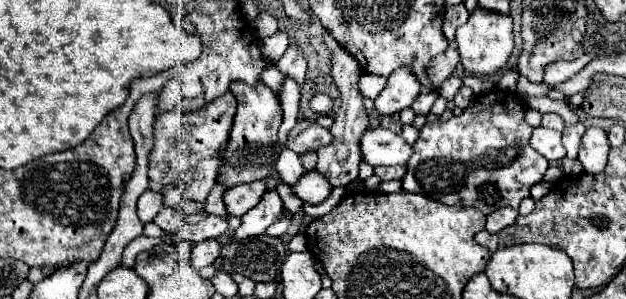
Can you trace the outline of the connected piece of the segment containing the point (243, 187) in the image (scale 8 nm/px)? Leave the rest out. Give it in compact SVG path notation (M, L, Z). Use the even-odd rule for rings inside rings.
M257 180L257 182L249 182L249 184L239 184L235 188L225 190L223 202L225 202L229 214L243 216L247 210L251 210L253 206L259 204L263 192L267 192L265 180Z

